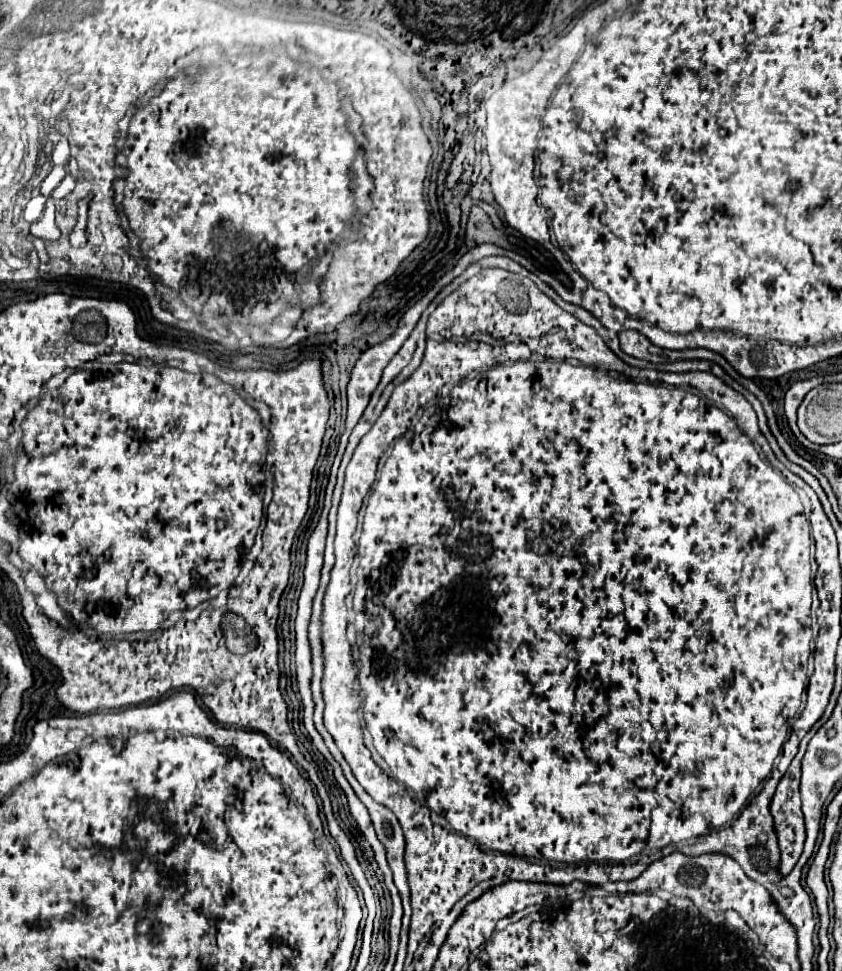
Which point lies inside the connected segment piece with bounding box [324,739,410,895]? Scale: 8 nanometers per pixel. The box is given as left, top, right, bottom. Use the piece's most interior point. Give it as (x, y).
(388, 829)

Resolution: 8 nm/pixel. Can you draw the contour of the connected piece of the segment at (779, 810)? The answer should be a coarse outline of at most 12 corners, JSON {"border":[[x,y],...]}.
{"border":[[812,737],[780,779],[770,813],[780,845],[778,871],[786,877],[802,855],[800,759]]}

